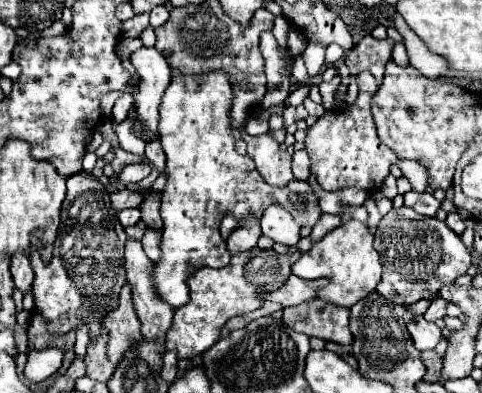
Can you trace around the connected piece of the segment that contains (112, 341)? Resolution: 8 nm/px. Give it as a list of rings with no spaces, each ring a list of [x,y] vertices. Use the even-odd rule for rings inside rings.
[[[123,285],[119,293],[119,305],[111,313],[103,317],[103,325],[109,331],[109,343],[107,343],[107,355],[113,365],[119,363],[123,353],[131,347],[137,345],[141,337],[141,323],[133,307],[133,297],[131,297],[131,285]]]

